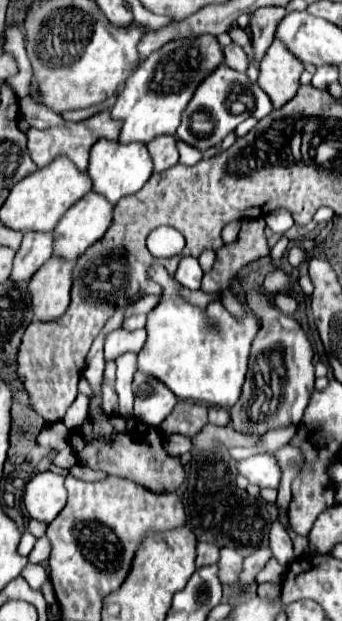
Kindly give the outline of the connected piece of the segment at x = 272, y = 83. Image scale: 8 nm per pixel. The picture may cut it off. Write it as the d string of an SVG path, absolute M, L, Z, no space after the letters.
M275 40L259 68L259 88L271 98L273 108L281 108L287 100L291 100L299 88L299 76L305 70L303 62L299 62L281 40Z

